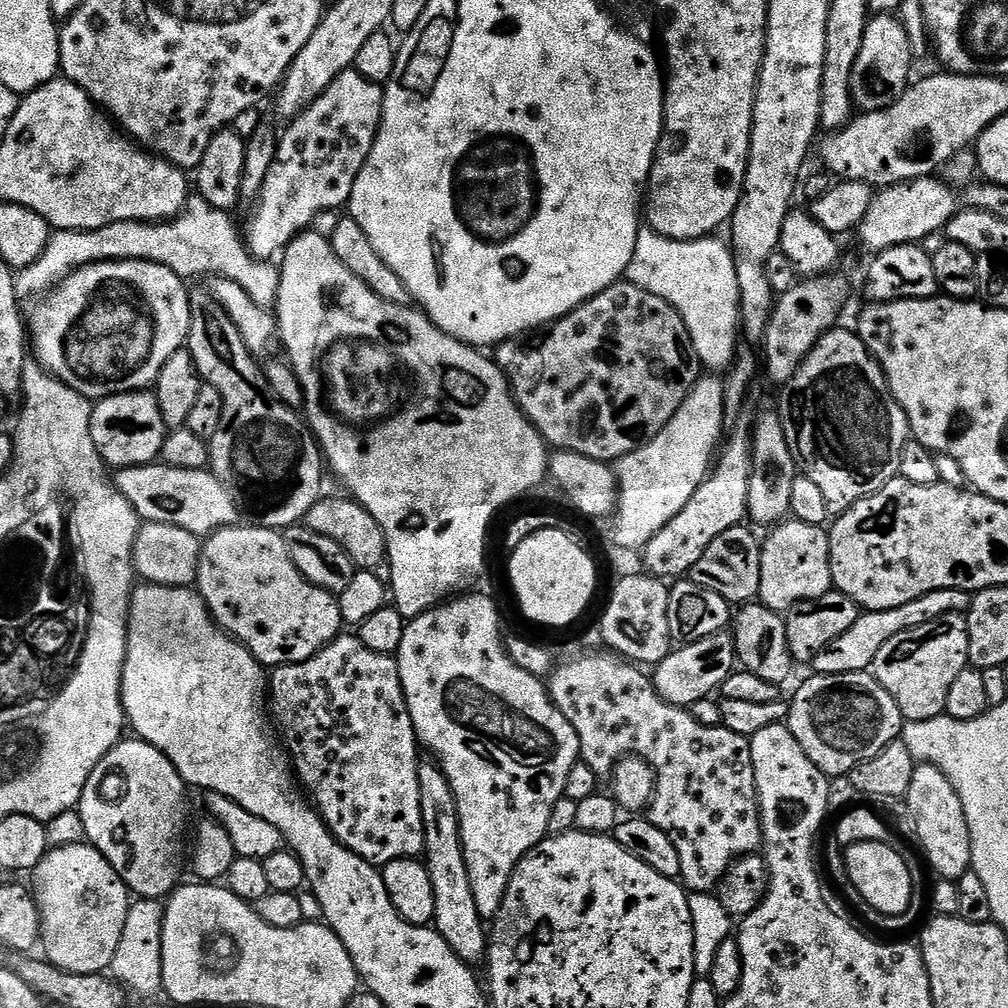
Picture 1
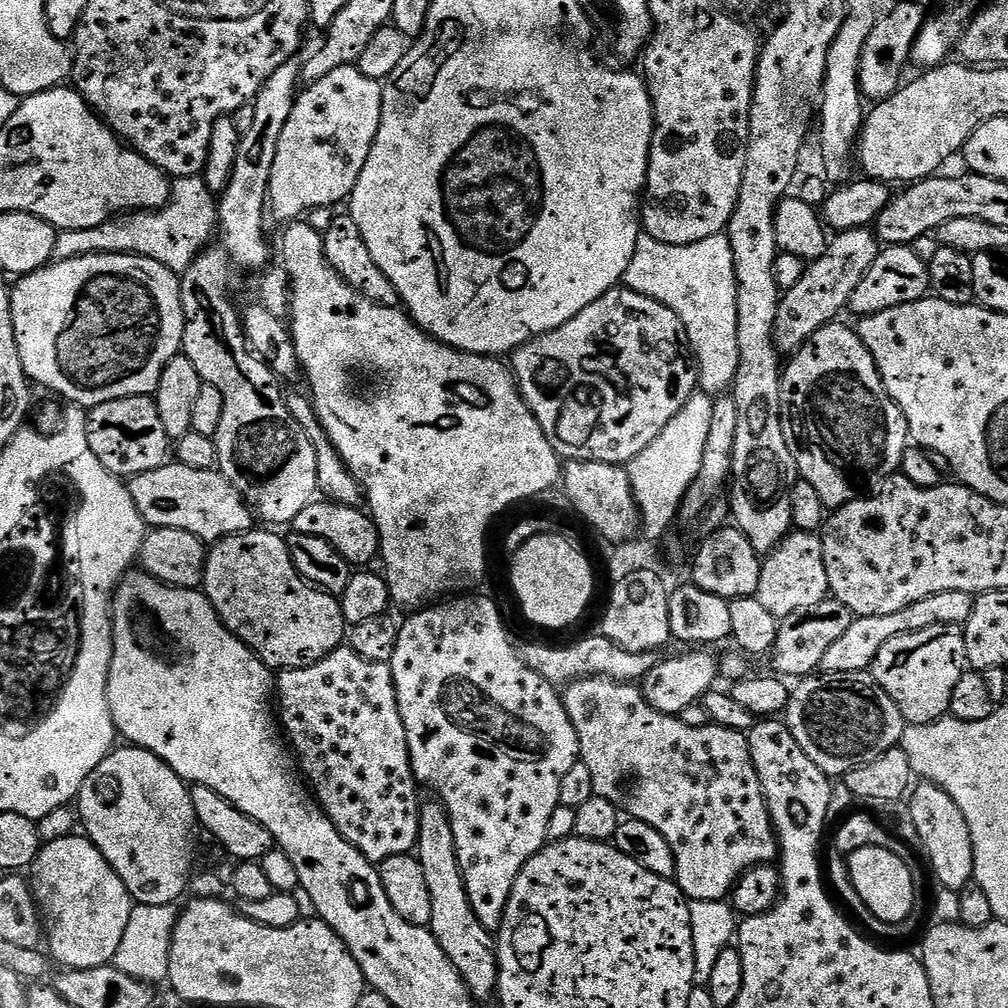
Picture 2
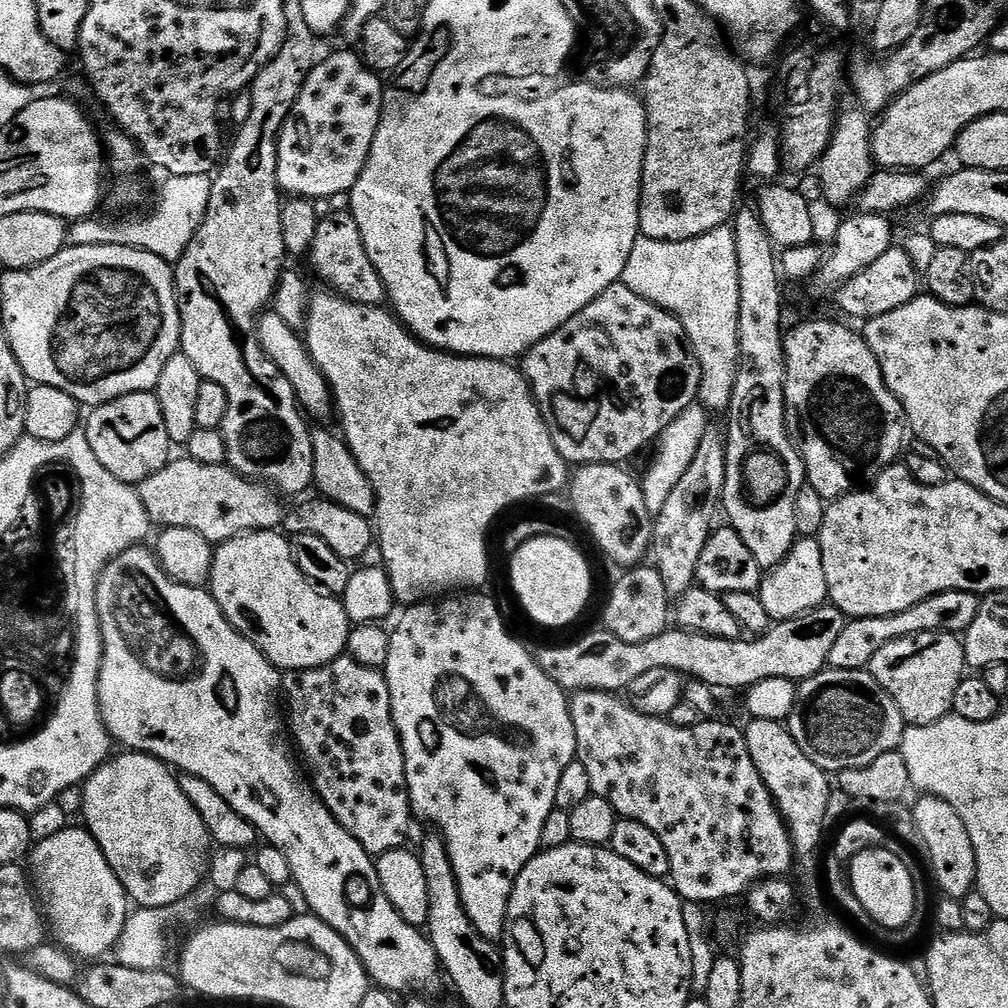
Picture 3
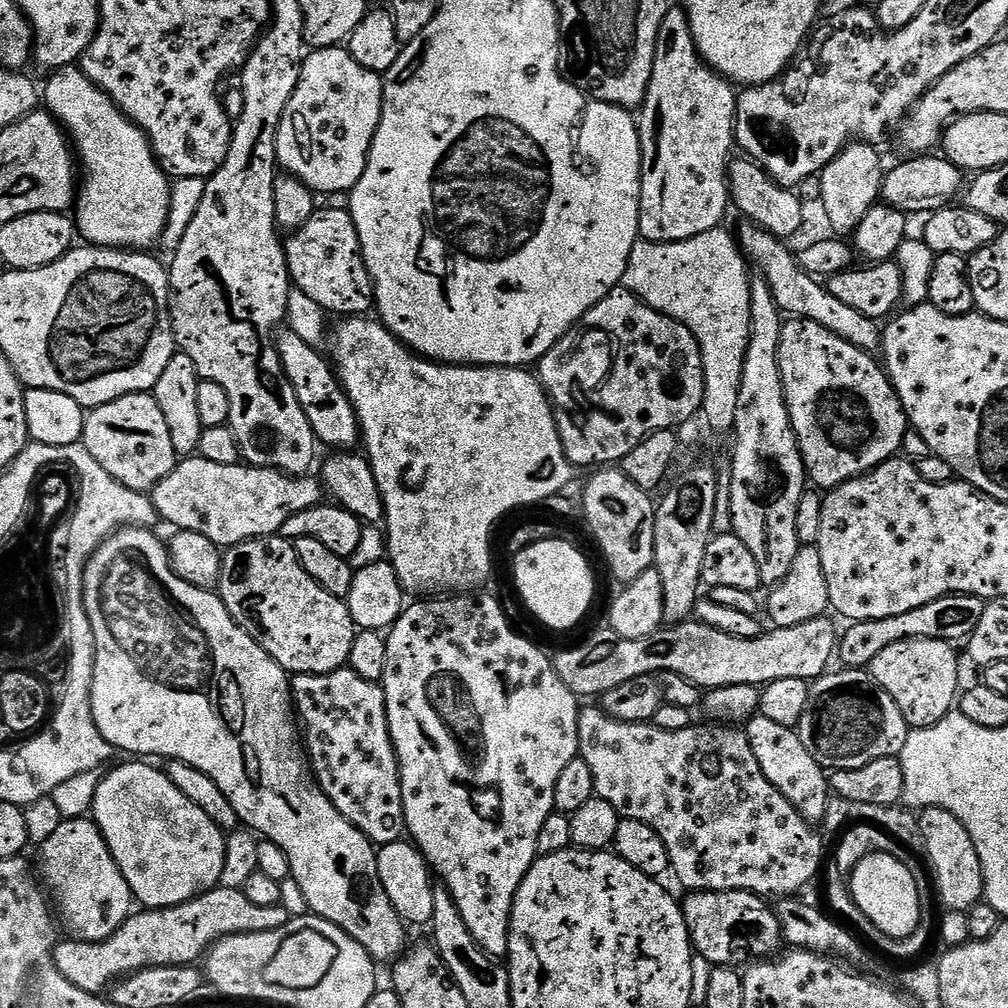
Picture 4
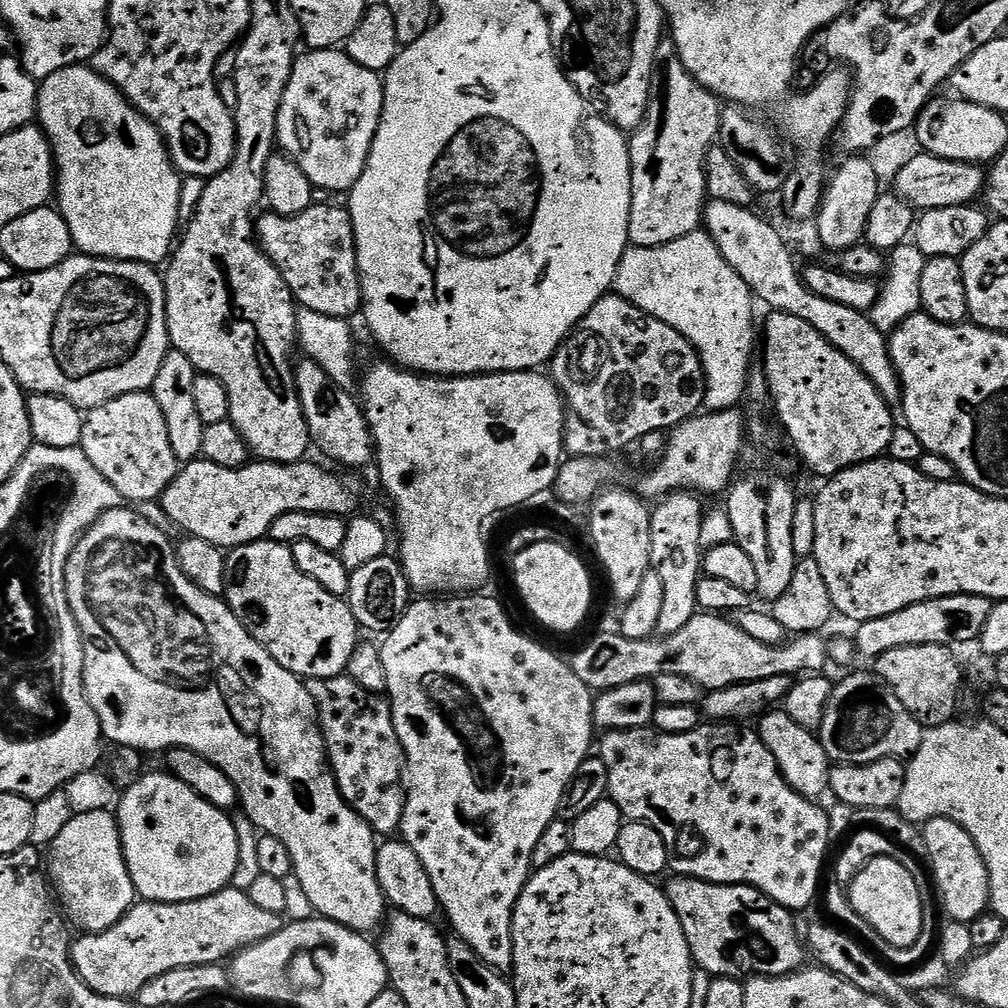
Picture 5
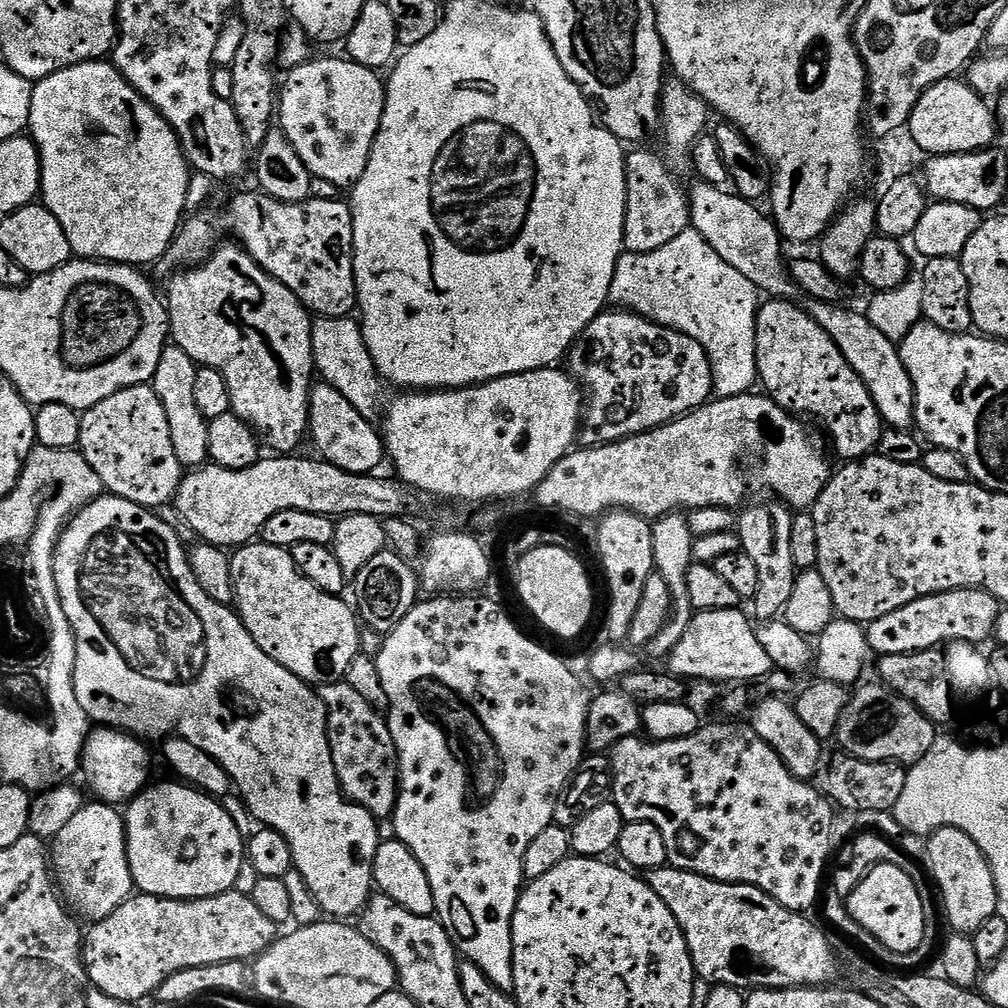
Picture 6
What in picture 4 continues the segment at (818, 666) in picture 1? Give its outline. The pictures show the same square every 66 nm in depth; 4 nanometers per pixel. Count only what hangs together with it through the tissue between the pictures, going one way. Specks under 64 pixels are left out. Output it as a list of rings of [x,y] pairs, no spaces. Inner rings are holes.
[[[943,596],[926,606],[918,606],[918,610],[906,610],[906,614],[894,614],[894,618],[878,618],[877,620],[857,620],[847,625],[848,629],[843,629],[838,640],[838,660],[844,668],[867,669],[886,650],[886,646],[894,646],[894,642],[903,640],[917,640],[918,638],[930,638],[931,640],[947,640],[949,642],[967,641],[968,637],[974,634],[978,622],[982,619],[982,610],[985,601],[978,596]]]

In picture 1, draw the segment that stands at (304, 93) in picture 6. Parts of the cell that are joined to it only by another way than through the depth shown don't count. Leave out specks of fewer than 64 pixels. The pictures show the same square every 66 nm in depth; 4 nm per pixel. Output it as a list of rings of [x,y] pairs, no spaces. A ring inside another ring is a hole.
[[[349,70],[338,74],[285,132],[283,129],[276,145],[276,163],[270,166],[255,201],[248,232],[246,228],[246,247],[256,259],[275,261],[295,236],[315,225],[316,216],[347,205],[374,146],[383,111],[383,87]]]

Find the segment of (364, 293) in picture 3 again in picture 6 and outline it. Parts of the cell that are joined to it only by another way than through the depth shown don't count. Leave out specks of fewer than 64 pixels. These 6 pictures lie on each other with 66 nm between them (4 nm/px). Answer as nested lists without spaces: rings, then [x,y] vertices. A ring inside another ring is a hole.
[[[259,190],[244,192],[240,201],[232,208],[232,228],[236,231],[235,239],[239,241],[245,252],[251,254],[254,262],[262,266],[282,286],[286,286],[295,294],[309,313],[317,317],[347,316],[357,311],[356,275],[352,261],[352,210],[347,203],[340,200],[316,200],[309,198],[291,204],[273,196],[265,196]]]

